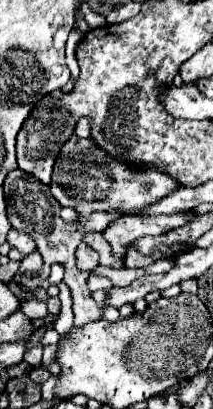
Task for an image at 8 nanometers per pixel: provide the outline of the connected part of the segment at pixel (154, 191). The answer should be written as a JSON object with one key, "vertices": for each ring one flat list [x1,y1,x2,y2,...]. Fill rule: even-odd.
{"vertices":[[72,135,60,149,54,171,50,193,62,207,72,207,78,213,90,215,92,211,138,211,148,207,150,203,166,197,168,193,176,191,180,185,168,175,156,171,154,167,136,171,116,159,112,159,106,151,92,145,92,139,78,139]]}

